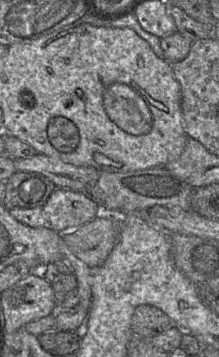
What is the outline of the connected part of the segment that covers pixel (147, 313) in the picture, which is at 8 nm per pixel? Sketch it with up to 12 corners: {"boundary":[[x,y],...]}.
{"boundary":[[151,305],[136,307],[132,335],[150,339],[173,326]]}

